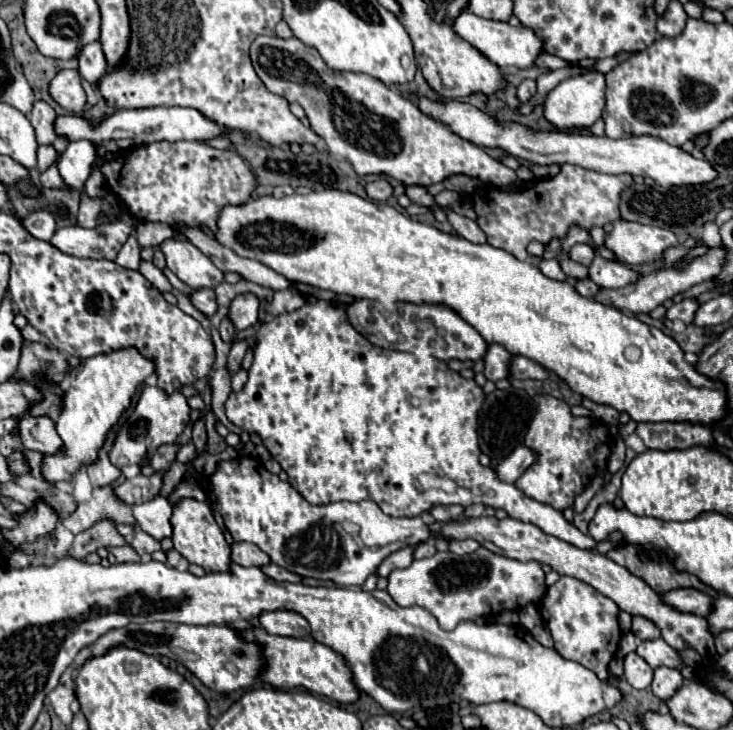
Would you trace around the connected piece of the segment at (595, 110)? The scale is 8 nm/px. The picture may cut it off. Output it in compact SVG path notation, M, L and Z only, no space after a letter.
M585 71L573 79L561 81L545 99L545 119L559 129L567 127L591 127L605 107L605 73Z

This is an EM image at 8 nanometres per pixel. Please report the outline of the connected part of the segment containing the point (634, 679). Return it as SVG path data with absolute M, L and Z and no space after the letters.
M629 653L625 657L625 679L635 689L647 689L653 681L653 667L649 667L649 663L645 663L637 653Z

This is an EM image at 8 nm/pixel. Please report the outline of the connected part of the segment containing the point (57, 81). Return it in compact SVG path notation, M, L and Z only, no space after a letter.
M63 69L49 85L51 97L71 113L83 113L85 107L85 91L81 87L81 77L73 69Z

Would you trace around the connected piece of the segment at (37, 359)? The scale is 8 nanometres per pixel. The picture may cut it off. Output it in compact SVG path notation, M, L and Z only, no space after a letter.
M23 341L21 359L17 371L13 373L13 379L25 379L27 383L37 385L37 375L41 375L41 371L45 371L45 375L49 375L53 383L61 383L65 373L69 371L69 365L57 349L45 343Z

